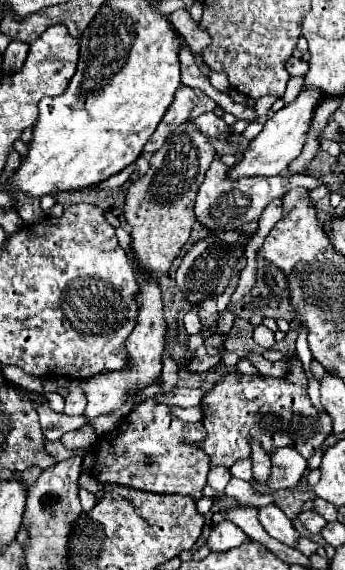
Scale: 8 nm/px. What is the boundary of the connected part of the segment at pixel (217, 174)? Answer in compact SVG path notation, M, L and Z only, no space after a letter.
M215 157L205 173L205 181L199 187L197 199L195 199L195 215L201 225L207 229L237 229L239 225L247 221L257 221L261 217L261 211L277 197L283 197L293 187L305 187L315 189L321 185L319 179L311 175L293 175L293 177L243 177L243 179L229 179L223 175L223 163Z

